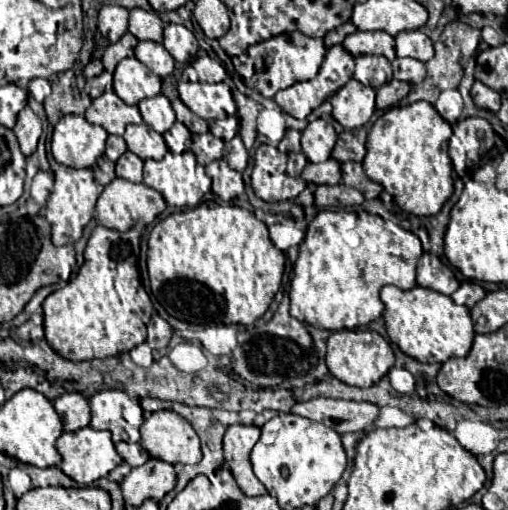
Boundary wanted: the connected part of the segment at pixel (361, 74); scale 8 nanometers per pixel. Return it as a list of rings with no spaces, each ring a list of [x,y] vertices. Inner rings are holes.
[[[361,55],[355,59],[355,75],[357,81],[379,89],[383,83],[391,81],[391,63],[383,55]]]

